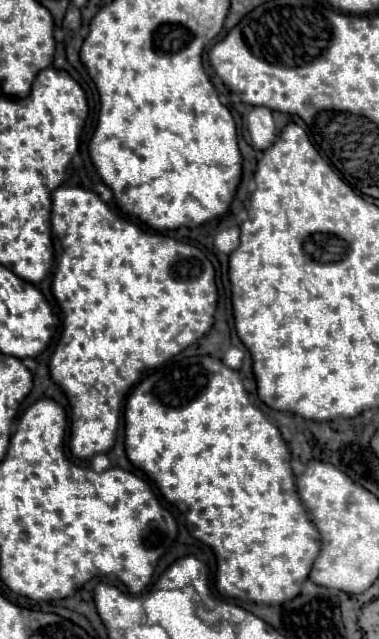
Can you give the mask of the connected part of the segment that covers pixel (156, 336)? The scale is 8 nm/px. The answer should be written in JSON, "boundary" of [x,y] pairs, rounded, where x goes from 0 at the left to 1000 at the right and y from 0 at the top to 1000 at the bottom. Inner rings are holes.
{"boundary":[[[190,291],[137,300],[137,382],[148,397],[137,460],[164,491],[164,523],[127,576],[190,638],[185,707],[211,720],[243,720],[301,698],[317,642],[375,585],[475,554],[554,516],[575,469],[565,416],[533,391],[380,360],[296,332],[259,304]]]}

